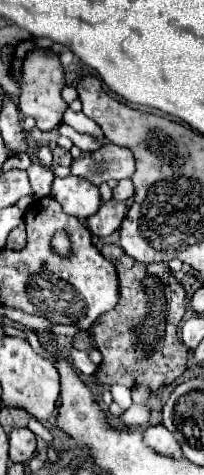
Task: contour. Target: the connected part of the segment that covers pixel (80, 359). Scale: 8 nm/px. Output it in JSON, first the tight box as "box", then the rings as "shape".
{"box":[69,347,95,375],"shape":[[[71,347],[69,349],[69,359],[71,359],[71,363],[83,373],[83,375],[93,375],[95,373],[95,365],[91,363],[91,359],[87,357],[87,353],[83,353],[83,351],[77,351],[75,347]]]}

